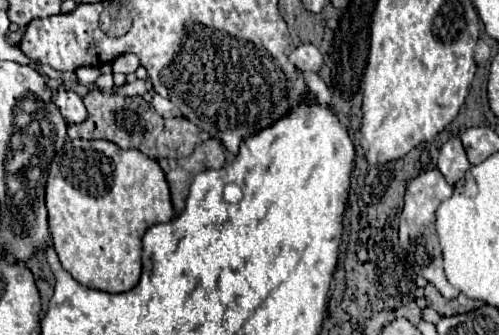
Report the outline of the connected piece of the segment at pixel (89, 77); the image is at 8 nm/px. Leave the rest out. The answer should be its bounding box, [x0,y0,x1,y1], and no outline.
[76,67,100,84]

